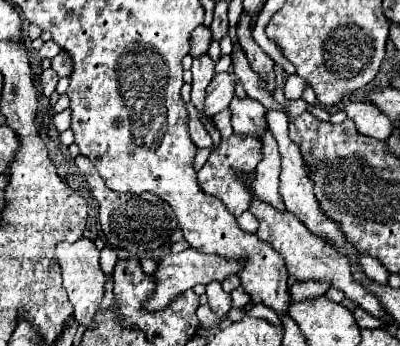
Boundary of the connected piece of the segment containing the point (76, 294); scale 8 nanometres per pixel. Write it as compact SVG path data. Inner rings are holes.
M80 238L76 242L60 242L56 246L56 258L60 262L60 268L62 268L62 278L64 278L64 288L68 292L68 298L70 298L70 304L74 306L74 318L80 326L86 326L90 328L92 324L92 318L98 310L98 304L104 296L104 272L98 264L100 260L100 252L98 248L94 246L92 240L88 238Z

